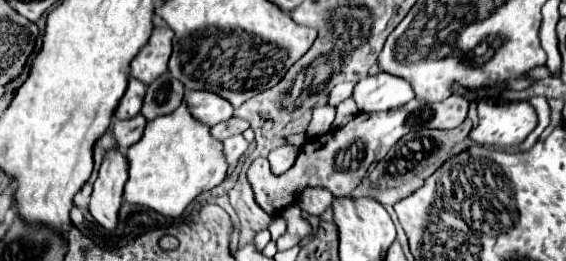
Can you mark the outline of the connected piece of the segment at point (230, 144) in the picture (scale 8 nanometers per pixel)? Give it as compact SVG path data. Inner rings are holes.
M232 136L232 138L226 138L224 140L224 158L228 162L228 172L226 176L230 176L240 160L240 156L246 152L248 148L248 142L244 140L244 136Z

